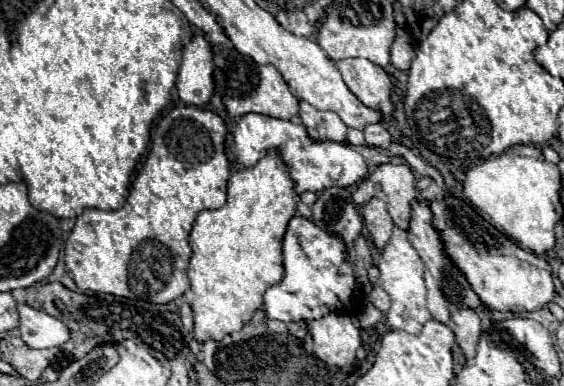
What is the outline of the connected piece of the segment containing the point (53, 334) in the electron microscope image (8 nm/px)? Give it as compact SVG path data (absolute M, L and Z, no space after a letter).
M19 305L21 339L31 349L59 347L69 339L69 329L61 319L55 319L29 305Z

